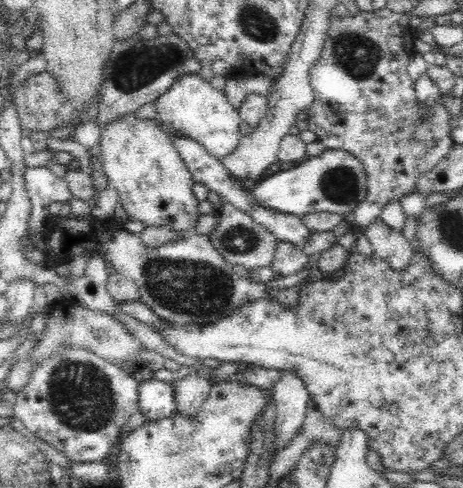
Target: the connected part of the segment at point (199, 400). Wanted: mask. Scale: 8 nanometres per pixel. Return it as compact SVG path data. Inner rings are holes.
M195 371L188 374L186 378L172 381L173 396L175 396L175 410L178 414L186 417L196 416L198 408L202 406L204 400L209 395L212 388L208 378L202 378Z

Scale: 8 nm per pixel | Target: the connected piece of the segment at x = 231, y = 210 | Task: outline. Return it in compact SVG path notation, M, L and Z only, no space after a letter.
M232 204L219 206L217 211L218 224L208 234L211 243L220 255L235 269L245 268L247 270L258 267L271 267L274 260L274 250L278 244L278 238L274 233L268 231L260 223L256 222L248 213L234 207Z

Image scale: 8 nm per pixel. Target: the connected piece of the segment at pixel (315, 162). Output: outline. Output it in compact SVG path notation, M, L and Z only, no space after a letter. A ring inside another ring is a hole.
M324 150L320 155L308 157L288 170L281 170L268 176L264 180L251 185L253 202L258 206L263 206L282 214L292 214L294 216L306 216L312 212L335 212L351 215L366 196L367 193L367 172L355 156L345 150Z

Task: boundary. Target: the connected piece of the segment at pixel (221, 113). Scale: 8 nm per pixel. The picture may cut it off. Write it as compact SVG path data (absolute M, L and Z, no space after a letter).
M186 72L174 80L174 84L158 96L153 103L158 108L158 118L154 119L166 134L182 133L186 137L200 143L214 158L219 161L234 152L240 139L240 124L243 123L239 110L231 106L225 91L215 89L209 79L199 74Z

